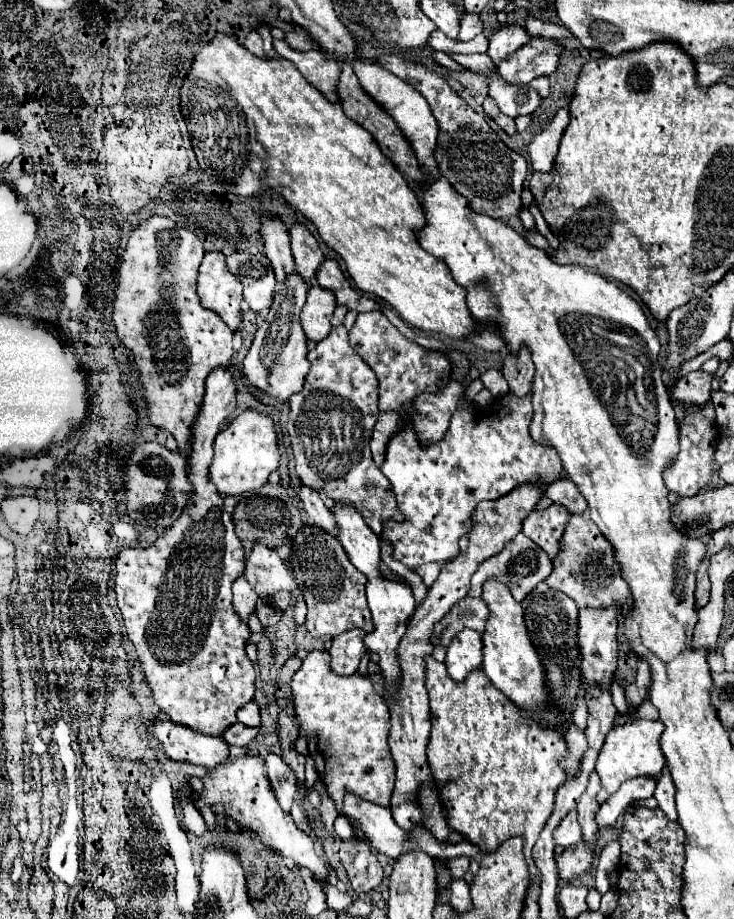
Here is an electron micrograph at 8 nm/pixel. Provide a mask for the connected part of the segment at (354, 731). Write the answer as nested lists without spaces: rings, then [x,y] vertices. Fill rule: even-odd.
[[[311,651],[305,659],[301,669],[293,675],[291,681],[293,689],[293,705],[295,717],[299,721],[299,735],[309,743],[309,757],[315,763],[315,771],[319,773],[323,785],[327,787],[329,799],[335,805],[335,811],[341,813],[341,803],[345,791],[353,791],[353,795],[389,807],[391,791],[395,783],[395,763],[389,755],[387,735],[389,735],[389,709],[383,697],[375,691],[369,675],[361,675],[359,671],[349,677],[339,677],[329,671],[329,653],[327,651]]]

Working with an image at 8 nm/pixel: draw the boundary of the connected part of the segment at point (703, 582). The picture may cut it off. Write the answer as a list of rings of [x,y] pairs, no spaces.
[[[707,571],[703,575],[699,575],[695,595],[697,595],[697,607],[705,607],[709,603],[709,575],[707,575]]]

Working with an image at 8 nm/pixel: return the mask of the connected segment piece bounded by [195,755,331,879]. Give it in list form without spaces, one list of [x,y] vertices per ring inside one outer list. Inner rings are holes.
[[[231,757],[225,763],[221,763],[219,767],[207,771],[207,777],[203,779],[205,789],[203,793],[195,793],[199,797],[199,801],[195,803],[199,809],[201,807],[211,807],[215,815],[219,815],[215,811],[215,805],[223,805],[223,813],[225,817],[235,817],[237,825],[241,827],[247,819],[247,825],[255,831],[257,837],[263,839],[265,847],[291,857],[295,861],[295,865],[299,867],[307,867],[315,879],[329,879],[329,865],[327,861],[317,855],[315,847],[313,847],[313,839],[303,833],[295,823],[293,817],[289,813],[283,813],[281,807],[277,805],[277,799],[271,791],[271,785],[265,777],[265,769],[263,769],[263,761],[259,757]],[[243,801],[243,807],[241,807]]]

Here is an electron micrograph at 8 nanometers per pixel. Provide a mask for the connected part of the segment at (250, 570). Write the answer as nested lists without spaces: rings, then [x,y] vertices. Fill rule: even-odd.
[[[261,543],[253,545],[245,565],[245,579],[261,597],[269,597],[279,591],[289,591],[295,597],[301,595],[291,569],[279,559],[275,549],[263,547]]]

